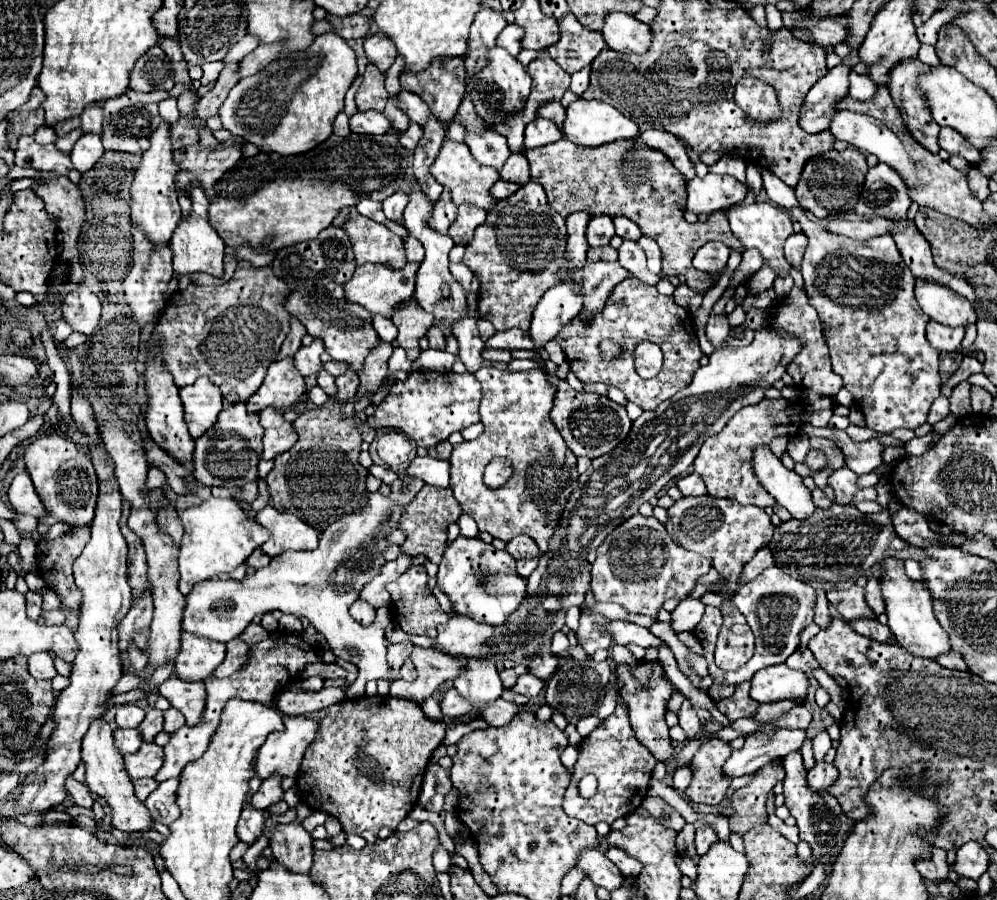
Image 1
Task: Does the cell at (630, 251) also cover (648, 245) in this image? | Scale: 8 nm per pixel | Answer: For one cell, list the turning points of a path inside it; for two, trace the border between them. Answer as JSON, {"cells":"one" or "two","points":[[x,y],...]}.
{"cells":"two","points":[[637,241],[639,243],[639,246],[641,246],[641,248],[645,251],[647,268],[653,274],[660,275]]}

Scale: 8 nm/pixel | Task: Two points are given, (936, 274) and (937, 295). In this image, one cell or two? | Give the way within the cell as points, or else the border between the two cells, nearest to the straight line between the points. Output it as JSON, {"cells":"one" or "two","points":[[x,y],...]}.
{"cells":"two","points":[[916,280],[942,284],[953,290],[953,292],[966,296],[972,302],[972,305],[976,306]]}

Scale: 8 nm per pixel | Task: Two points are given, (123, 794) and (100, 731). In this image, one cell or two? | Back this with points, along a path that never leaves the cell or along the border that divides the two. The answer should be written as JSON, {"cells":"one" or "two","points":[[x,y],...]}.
{"cells":"one","points":[[108,764]]}

